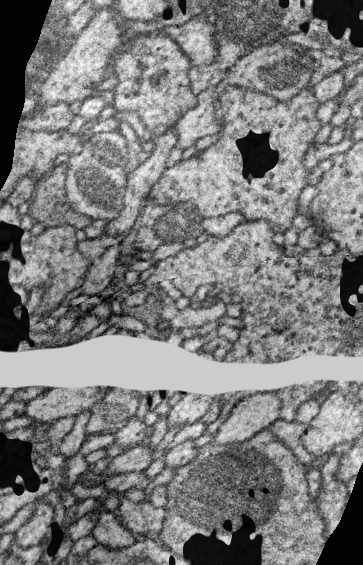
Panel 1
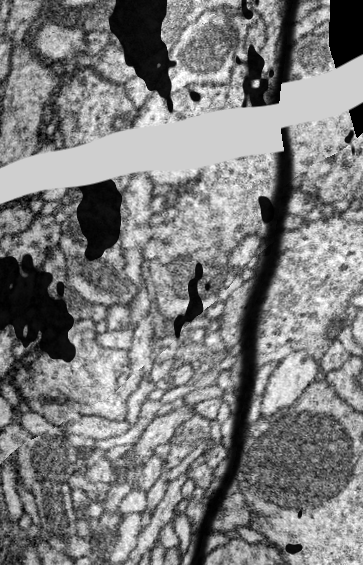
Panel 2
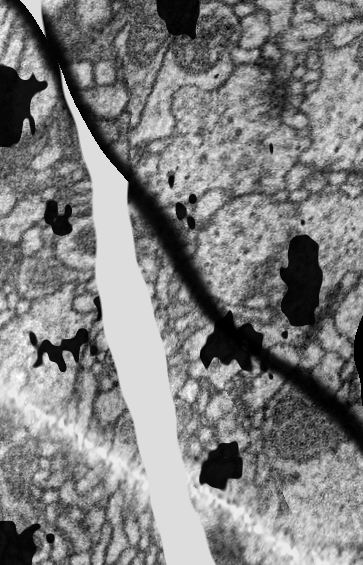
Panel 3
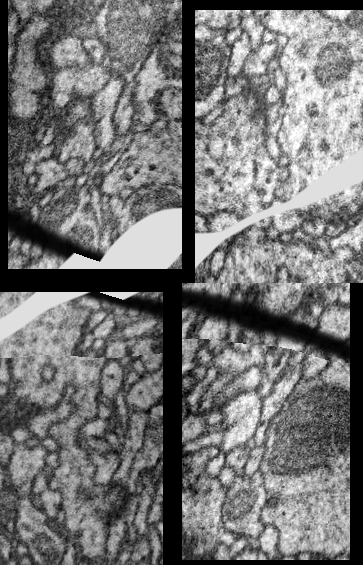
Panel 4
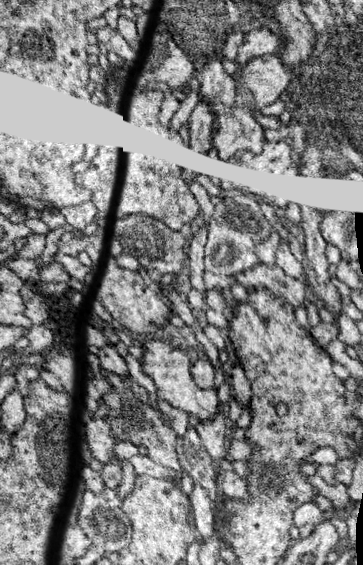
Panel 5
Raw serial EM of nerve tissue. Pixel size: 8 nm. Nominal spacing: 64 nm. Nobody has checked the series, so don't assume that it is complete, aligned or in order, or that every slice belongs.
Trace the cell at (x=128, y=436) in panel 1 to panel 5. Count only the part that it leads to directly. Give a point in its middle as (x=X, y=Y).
(x=159, y=516)

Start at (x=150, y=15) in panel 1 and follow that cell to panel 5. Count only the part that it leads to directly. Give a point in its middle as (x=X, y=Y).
(x=261, y=42)

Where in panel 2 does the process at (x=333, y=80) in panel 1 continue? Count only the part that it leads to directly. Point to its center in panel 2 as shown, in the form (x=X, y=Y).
(x=256, y=37)

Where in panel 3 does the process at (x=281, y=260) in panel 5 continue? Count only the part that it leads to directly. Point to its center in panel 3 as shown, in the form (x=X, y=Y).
(x=32, y=242)

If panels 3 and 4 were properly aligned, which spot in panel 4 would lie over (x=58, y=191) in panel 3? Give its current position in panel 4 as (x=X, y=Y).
(x=43, y=197)

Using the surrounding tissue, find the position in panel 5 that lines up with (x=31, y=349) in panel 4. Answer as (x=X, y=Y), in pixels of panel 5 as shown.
(x=286, y=375)

